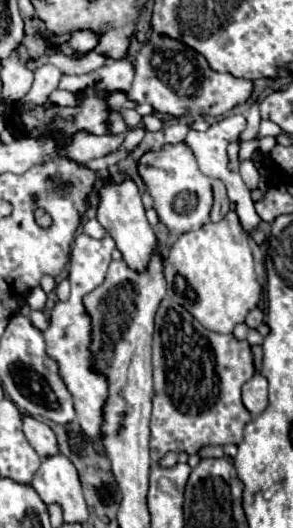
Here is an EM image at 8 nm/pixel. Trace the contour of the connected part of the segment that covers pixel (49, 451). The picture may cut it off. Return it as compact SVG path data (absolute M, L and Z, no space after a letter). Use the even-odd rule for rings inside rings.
M24 415L24 433L40 457L52 457L58 453L56 435L46 423L42 423L30 415Z

